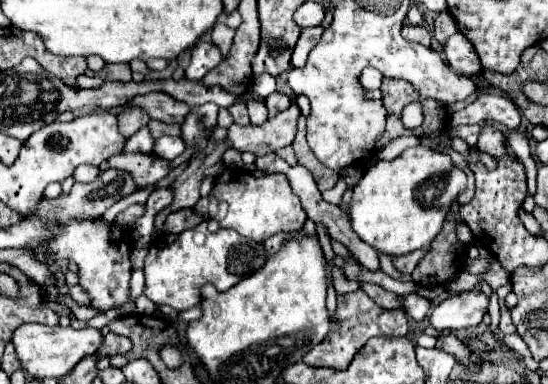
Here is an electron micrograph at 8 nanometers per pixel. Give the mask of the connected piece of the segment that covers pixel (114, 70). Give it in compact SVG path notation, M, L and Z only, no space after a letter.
M106 64L104 70L92 72L86 70L86 76L100 76L104 80L118 80L118 82L130 82L132 80L132 70L128 64Z

